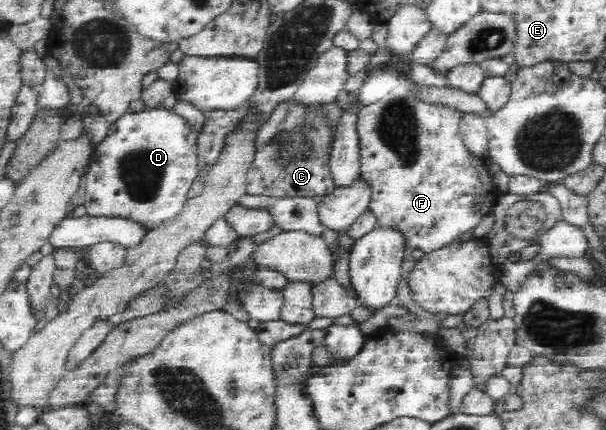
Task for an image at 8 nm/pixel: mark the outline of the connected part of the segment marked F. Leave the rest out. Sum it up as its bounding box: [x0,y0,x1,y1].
[356,65,500,254]

